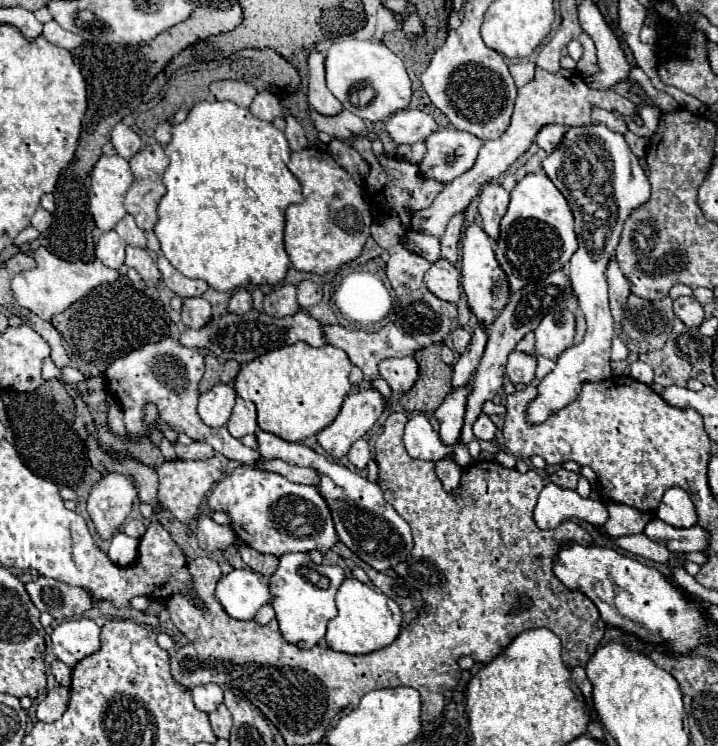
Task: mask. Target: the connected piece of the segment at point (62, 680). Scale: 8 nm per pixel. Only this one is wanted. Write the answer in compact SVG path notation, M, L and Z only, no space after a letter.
M56 660L56 662L53 662L51 666L52 674L55 677L56 681L63 687L69 689L71 686L72 668L60 660Z

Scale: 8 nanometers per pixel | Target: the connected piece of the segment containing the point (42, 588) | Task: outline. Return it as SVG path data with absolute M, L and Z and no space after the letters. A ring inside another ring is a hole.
M39 576L37 582L27 582L25 590L41 612L47 610L57 620L83 614L93 606L89 592L45 576Z

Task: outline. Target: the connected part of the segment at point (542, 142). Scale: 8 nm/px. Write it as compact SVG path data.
M549 124L549 126L543 126L543 128L541 128L541 132L537 134L535 142L537 142L547 154L551 154L551 152L561 144L565 132L567 132L567 126Z

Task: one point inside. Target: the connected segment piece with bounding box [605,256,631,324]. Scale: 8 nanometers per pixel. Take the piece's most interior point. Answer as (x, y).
(618, 286)

